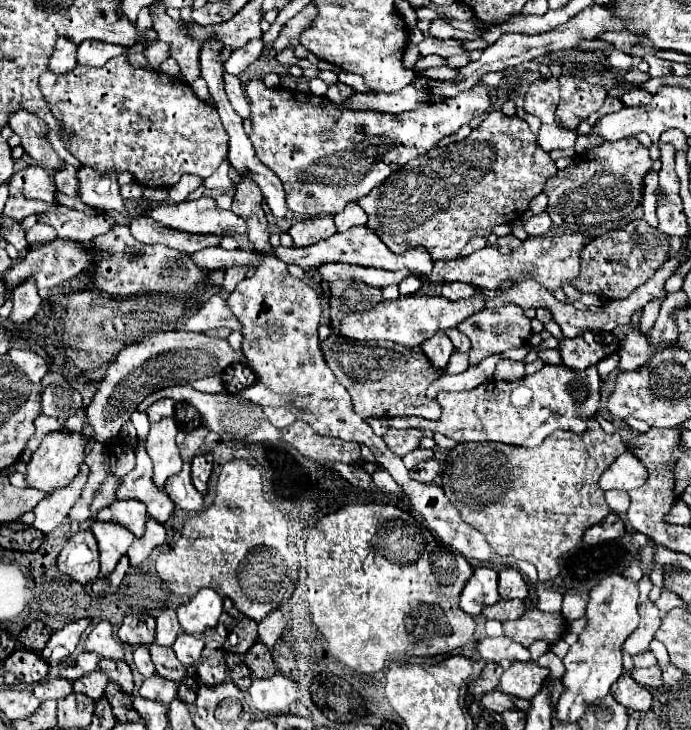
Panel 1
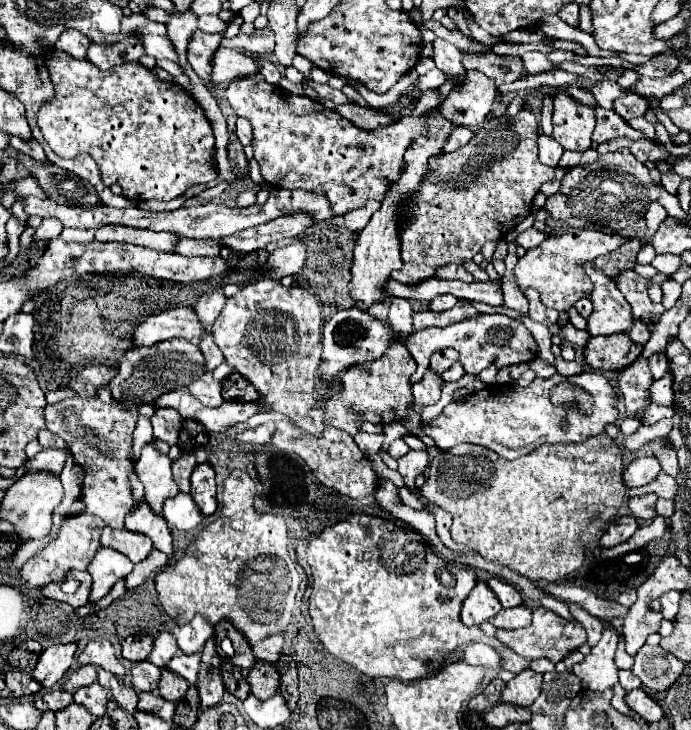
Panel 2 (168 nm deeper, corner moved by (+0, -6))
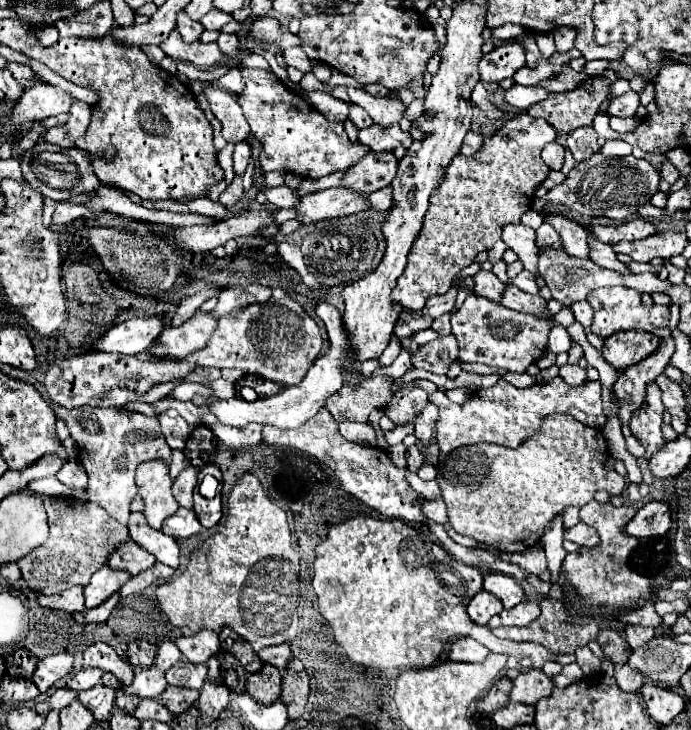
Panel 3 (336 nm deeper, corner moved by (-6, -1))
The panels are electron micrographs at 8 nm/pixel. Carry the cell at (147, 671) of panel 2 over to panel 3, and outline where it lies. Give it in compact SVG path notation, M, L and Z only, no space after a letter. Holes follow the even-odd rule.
M151 665L147 669L141 669L135 675L133 683L125 687L125 691L131 693L131 695L137 695L141 699L147 699L147 697L149 699L157 699L165 691L165 687L167 687L165 673L159 671L155 665Z

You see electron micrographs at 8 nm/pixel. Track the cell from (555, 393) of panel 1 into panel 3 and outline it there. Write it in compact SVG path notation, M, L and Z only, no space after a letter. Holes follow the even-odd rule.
M555 377L549 383L535 383L533 387L513 387L511 383L499 379L495 387L489 389L477 389L477 393L471 395L471 399L463 405L451 403L441 391L433 393L429 397L431 403L439 407L439 419L435 423L437 431L437 443L443 453L449 453L461 445L473 445L473 443L495 443L503 447L519 447L523 441L531 439L531 435L539 433L543 417L551 413L569 413L583 425L603 429L607 423L607 417L603 413L603 399L601 399L601 383L599 381L585 381L579 387L571 387L565 383L563 377Z

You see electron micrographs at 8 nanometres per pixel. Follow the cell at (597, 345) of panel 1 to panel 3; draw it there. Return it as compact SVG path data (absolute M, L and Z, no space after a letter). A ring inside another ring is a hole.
M621 331L605 339L601 353L607 363L611 363L617 371L623 371L651 355L659 341L659 337L647 331Z

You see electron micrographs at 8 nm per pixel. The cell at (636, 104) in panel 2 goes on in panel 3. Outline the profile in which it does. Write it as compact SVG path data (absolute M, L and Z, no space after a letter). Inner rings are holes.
M629 91L625 95L619 95L609 105L609 115L613 117L633 117L639 107L639 95L635 91Z

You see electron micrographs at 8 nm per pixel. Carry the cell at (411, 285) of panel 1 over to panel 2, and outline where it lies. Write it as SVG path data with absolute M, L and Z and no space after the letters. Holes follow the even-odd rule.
M393 298L391 300L391 308L389 308L389 326L391 326L391 334L393 334L393 342L403 342L411 332L411 318L413 316L413 308L411 302L405 298Z

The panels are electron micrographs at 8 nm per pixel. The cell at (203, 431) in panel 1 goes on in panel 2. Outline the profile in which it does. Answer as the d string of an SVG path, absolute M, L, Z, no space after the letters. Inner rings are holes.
M181 454L173 462L173 480L177 482L181 492L189 492L189 476L195 466L197 466L197 462L195 462L193 454Z

